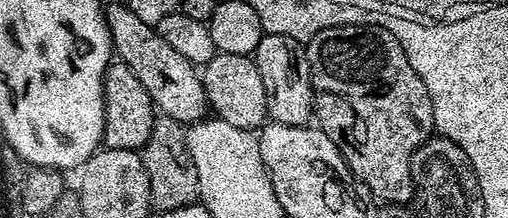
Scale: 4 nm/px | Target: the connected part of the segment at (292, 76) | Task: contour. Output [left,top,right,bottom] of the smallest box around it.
[254,35,311,126]

